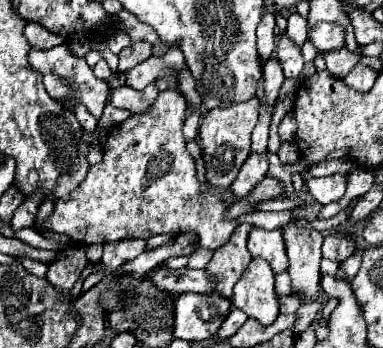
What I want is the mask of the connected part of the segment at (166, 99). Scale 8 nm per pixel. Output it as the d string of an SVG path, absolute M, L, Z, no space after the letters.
M176 90L160 92L154 100L152 110L130 116L118 126L112 126L108 130L108 138L104 144L104 158L102 162L90 166L88 176L82 180L82 184L72 190L72 198L68 200L56 200L54 212L50 218L46 218L42 224L34 224L36 230L66 234L76 244L108 244L124 238L150 238L156 234L196 234L198 244L208 250L218 250L228 242L234 228L242 222L262 226L266 230L280 228L288 220L295 219L298 210L286 210L286 212L248 212L248 216L240 216L236 220L224 218L224 212L228 210L226 202L220 196L214 196L212 192L202 192L202 182L196 176L196 164L194 158L186 150L186 140L182 136L184 126L184 114L186 114L186 100Z

